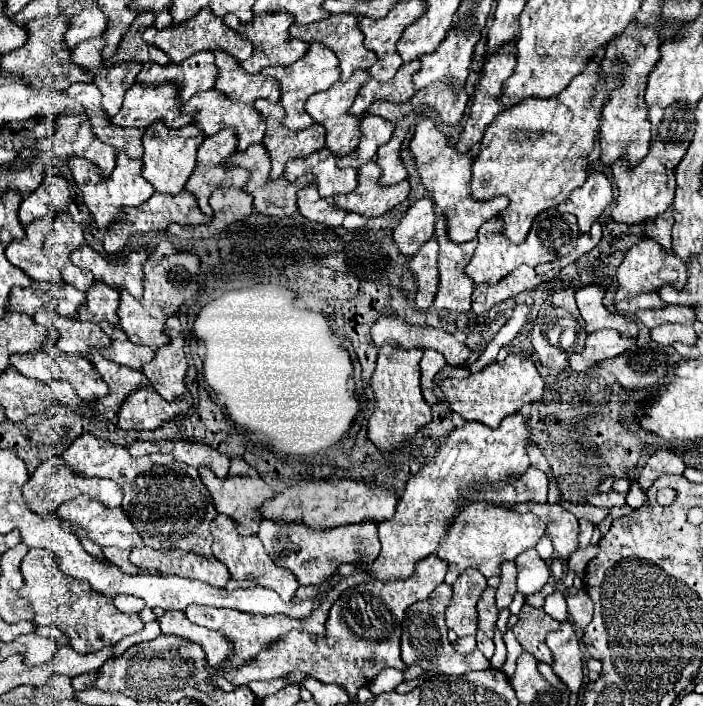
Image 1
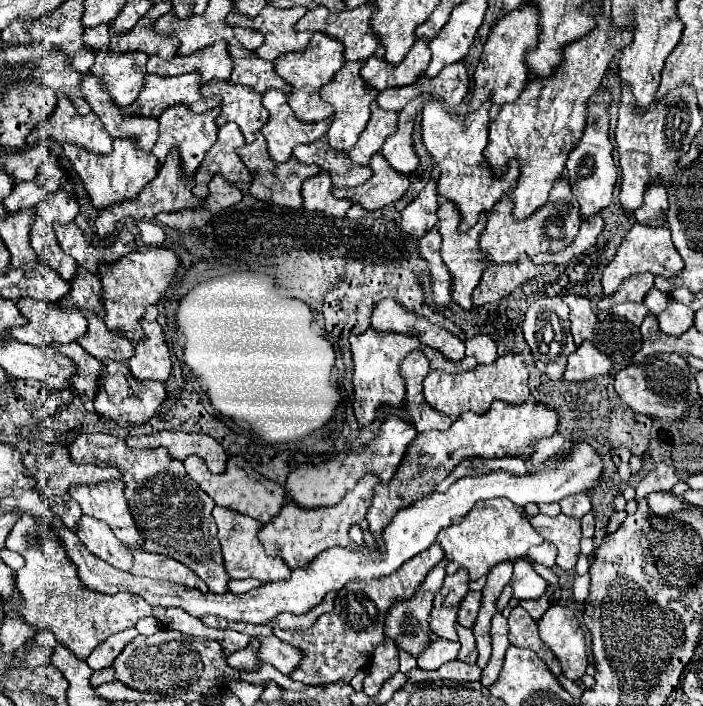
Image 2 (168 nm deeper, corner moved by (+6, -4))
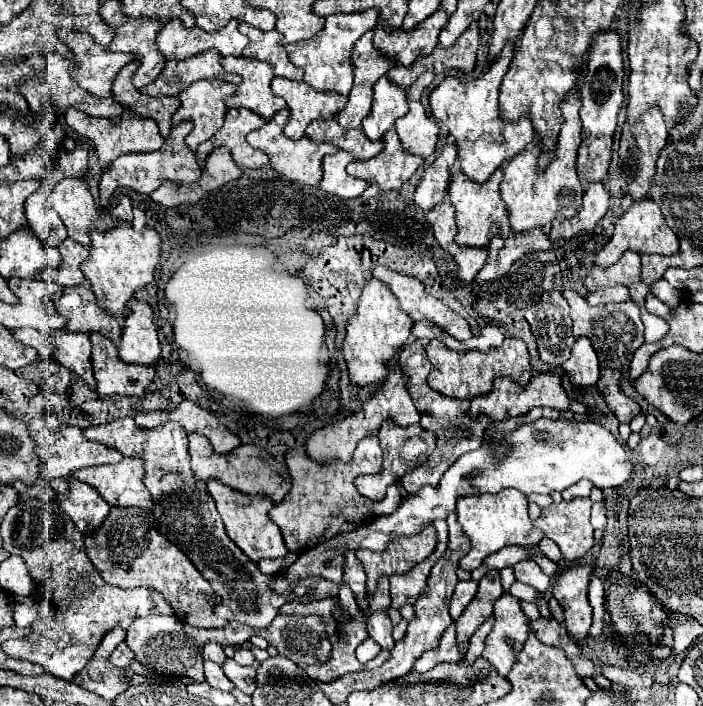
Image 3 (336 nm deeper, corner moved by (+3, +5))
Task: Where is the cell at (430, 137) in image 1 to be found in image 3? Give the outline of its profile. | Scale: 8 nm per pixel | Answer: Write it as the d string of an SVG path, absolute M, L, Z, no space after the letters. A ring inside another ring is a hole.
M503 48L499 60L487 68L481 78L475 80L459 80L459 78L445 78L429 96L429 106L433 116L441 120L449 134L455 138L459 148L459 168L475 182L485 182L503 162L511 160L515 154L525 150L535 140L535 130L531 118L523 114L517 122L505 120L499 110L499 86L507 72L507 66L513 58L513 48Z

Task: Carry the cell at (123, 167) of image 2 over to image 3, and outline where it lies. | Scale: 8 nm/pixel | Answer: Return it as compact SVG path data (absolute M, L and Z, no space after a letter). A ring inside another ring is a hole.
M69 108L65 112L65 122L81 136L89 138L95 144L97 150L97 158L99 162L103 162L103 166L107 166L109 162L113 162L117 156L127 154L127 152L153 152L159 150L163 146L163 138L159 134L157 122L153 118L143 118L131 110L123 110L119 122L117 120L103 120L103 118L93 118L87 116L85 112L79 112L75 108Z

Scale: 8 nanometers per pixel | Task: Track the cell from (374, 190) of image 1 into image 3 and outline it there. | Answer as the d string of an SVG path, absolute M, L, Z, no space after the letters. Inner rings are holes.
M391 128L383 136L383 152L379 156L373 156L365 162L351 162L347 166L347 172L355 178L363 178L369 184L379 184L381 190L399 190L403 182L407 182L413 172L425 162L423 156L415 156L411 152L403 152L403 146L399 146L399 136L395 128Z

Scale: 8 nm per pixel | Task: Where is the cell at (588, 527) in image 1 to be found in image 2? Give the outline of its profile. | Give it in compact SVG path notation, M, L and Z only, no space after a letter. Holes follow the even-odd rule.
M580 493L580 495L568 495L560 501L560 507L562 507L562 513L564 515L570 515L570 517L576 517L576 519L582 519L592 507L590 507L590 499Z

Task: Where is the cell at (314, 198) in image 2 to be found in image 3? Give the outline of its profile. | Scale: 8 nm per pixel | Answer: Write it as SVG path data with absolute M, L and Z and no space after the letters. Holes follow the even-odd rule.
M343 150L327 156L323 160L323 180L319 188L325 192L339 194L341 198L357 198L367 188L367 182L353 178L345 172L349 162L353 162L353 156Z

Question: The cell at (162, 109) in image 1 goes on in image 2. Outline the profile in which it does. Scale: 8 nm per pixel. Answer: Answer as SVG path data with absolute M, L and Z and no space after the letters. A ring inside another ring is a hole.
M186 73L178 77L146 75L144 87L136 101L122 109L122 113L138 117L158 117L172 105L190 105L194 113L204 113L220 105L220 97L204 99L200 95L200 73Z

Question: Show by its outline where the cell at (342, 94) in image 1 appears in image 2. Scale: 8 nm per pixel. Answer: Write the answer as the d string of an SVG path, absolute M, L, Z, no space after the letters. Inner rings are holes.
M348 61L348 63L344 63L344 67L332 77L332 81L326 83L320 89L320 97L334 107L334 115L332 115L334 119L332 119L332 125L330 125L328 133L326 133L326 139L332 145L332 149L336 149L336 151L346 151L348 153L356 145L360 133L364 131L364 127L366 127L368 119L370 119L370 103L378 95L378 91L370 89L362 81L362 77L360 77L362 65L364 65L362 61Z

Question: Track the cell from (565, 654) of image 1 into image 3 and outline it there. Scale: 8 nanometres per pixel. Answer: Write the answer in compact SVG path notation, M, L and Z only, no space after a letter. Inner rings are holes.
M589 564L569 568L563 574L559 574L551 586L553 596L565 610L565 628L575 640L585 640L593 622L591 618L593 610L587 600L593 570L595 566Z

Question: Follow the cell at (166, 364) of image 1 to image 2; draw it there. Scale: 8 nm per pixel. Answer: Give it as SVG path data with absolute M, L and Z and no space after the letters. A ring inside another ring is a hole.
M142 321L142 329L146 339L136 343L136 353L128 361L132 377L136 377L136 381L166 383L172 371L172 361L164 339L164 331L158 323L148 323L148 321Z

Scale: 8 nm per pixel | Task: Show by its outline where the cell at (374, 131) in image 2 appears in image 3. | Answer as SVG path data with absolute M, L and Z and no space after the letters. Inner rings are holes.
M383 76L373 86L373 104L369 116L363 120L363 132L369 140L381 140L381 136L395 126L395 120L405 116L407 98L405 90L397 84L391 84L387 76Z

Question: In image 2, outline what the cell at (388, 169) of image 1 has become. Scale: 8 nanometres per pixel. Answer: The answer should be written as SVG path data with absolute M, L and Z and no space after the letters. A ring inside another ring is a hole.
M410 103L402 113L400 117L408 117L408 119L402 119L398 123L398 131L386 139L386 143L382 145L380 153L388 159L388 163L392 165L392 169L396 169L398 173L412 173L418 165L418 157L412 149L412 127L414 127L414 115L418 111L418 105L420 103Z

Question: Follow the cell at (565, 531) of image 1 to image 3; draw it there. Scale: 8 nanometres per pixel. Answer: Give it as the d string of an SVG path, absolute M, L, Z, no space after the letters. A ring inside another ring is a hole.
M575 498L571 502L559 502L543 508L541 516L533 524L559 546L565 560L575 562L593 546L595 530L589 522L589 514L591 500Z

